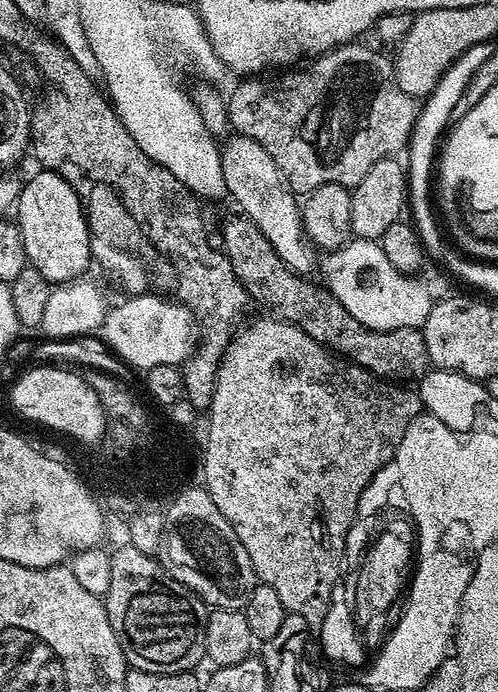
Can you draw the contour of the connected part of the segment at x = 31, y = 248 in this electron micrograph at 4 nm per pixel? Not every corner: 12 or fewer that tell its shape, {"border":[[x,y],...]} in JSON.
{"border":[[57,172],[24,180],[14,216],[49,284],[93,263],[80,195]]}

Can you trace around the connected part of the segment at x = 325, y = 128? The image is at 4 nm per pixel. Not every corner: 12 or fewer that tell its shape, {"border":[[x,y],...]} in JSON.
{"border":[[339,44],[241,79],[227,123],[293,193],[407,149],[393,61]]}

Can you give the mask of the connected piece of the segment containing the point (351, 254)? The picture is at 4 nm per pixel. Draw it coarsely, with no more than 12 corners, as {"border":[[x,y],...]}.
{"border":[[375,240],[318,260],[325,287],[376,332],[421,329],[434,296]]}

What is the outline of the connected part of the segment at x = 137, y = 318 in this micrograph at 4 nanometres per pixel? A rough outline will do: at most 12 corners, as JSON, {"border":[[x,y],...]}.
{"border":[[132,294],[98,335],[129,369],[183,365],[198,347],[187,304]]}

